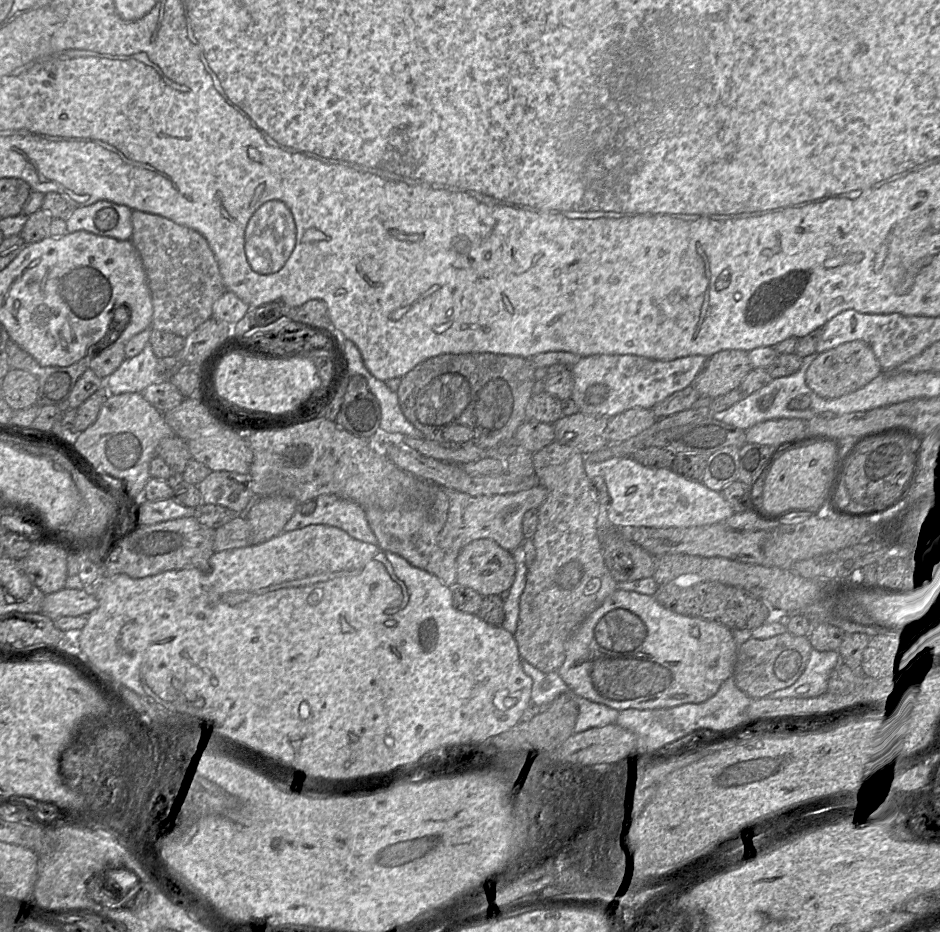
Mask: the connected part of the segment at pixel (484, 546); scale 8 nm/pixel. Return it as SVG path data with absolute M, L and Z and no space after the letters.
M478 539L460 552L456 560L457 585L472 588L483 597L500 595L511 589L516 575L516 562L513 554L503 549L492 539Z

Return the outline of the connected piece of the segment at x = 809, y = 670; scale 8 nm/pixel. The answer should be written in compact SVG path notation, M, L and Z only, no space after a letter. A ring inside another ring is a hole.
M812 649L808 663L794 684L767 695L773 699L810 698L827 691L827 684L833 669L840 664L838 651L817 651Z

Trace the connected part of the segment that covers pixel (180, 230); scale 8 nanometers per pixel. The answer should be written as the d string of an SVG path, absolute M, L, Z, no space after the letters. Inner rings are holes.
M134 210L132 225L130 241L141 258L151 293L151 328L185 338L212 317L214 302L227 291L214 253L203 235L163 216Z

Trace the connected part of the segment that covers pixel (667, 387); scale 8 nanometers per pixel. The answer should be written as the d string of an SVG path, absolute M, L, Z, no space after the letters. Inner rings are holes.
M597 354L582 357L571 368L574 386L570 398L574 400L579 411L611 418L631 408L652 408L673 393L688 387L706 364L707 357L691 355L674 360L655 360L637 355Z

